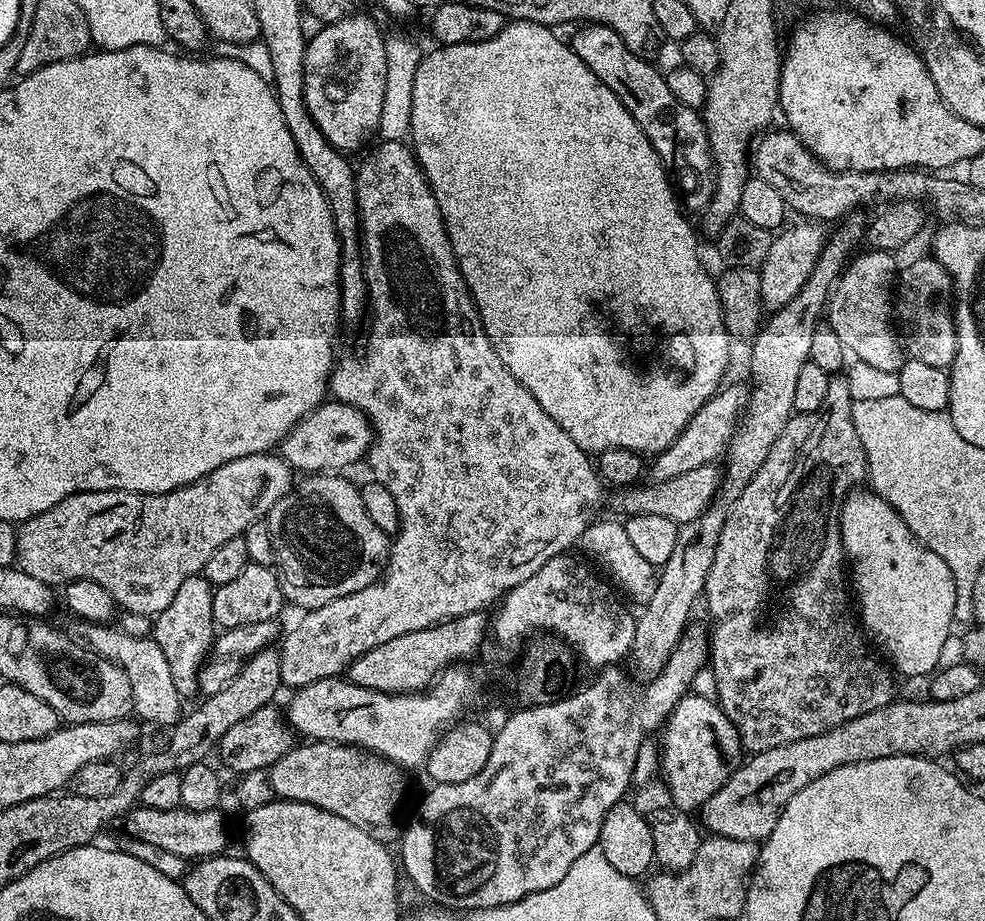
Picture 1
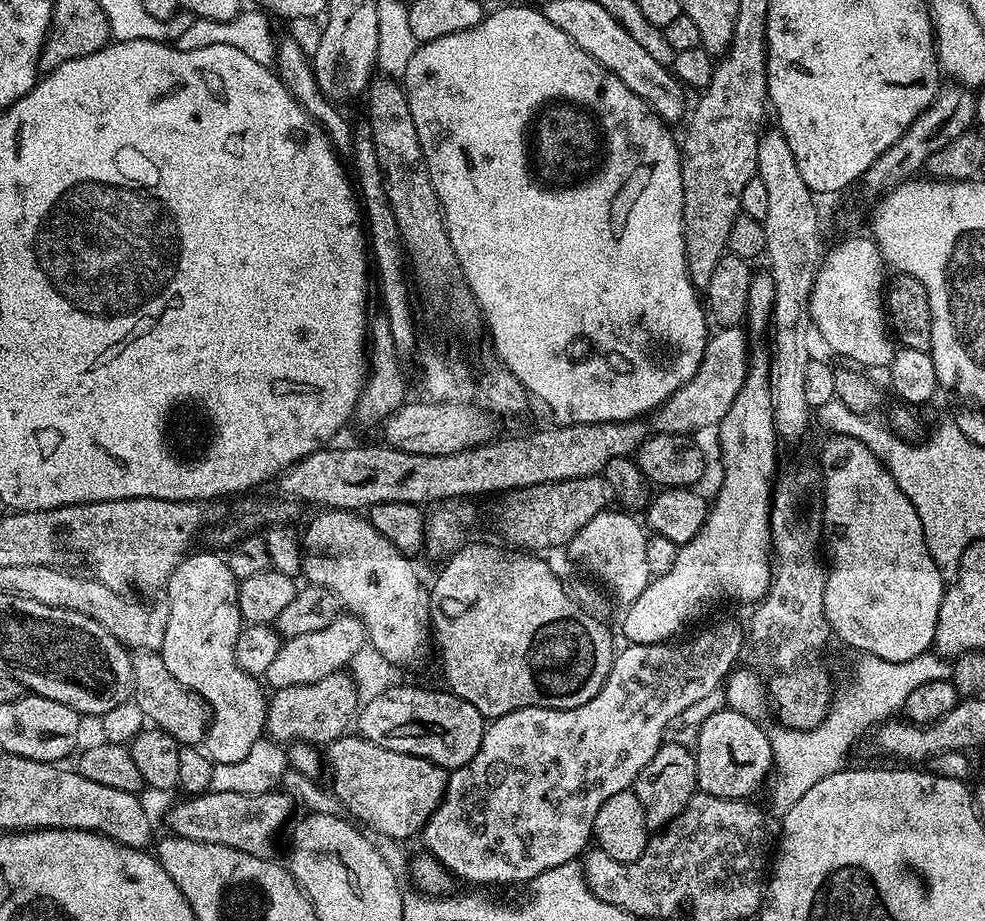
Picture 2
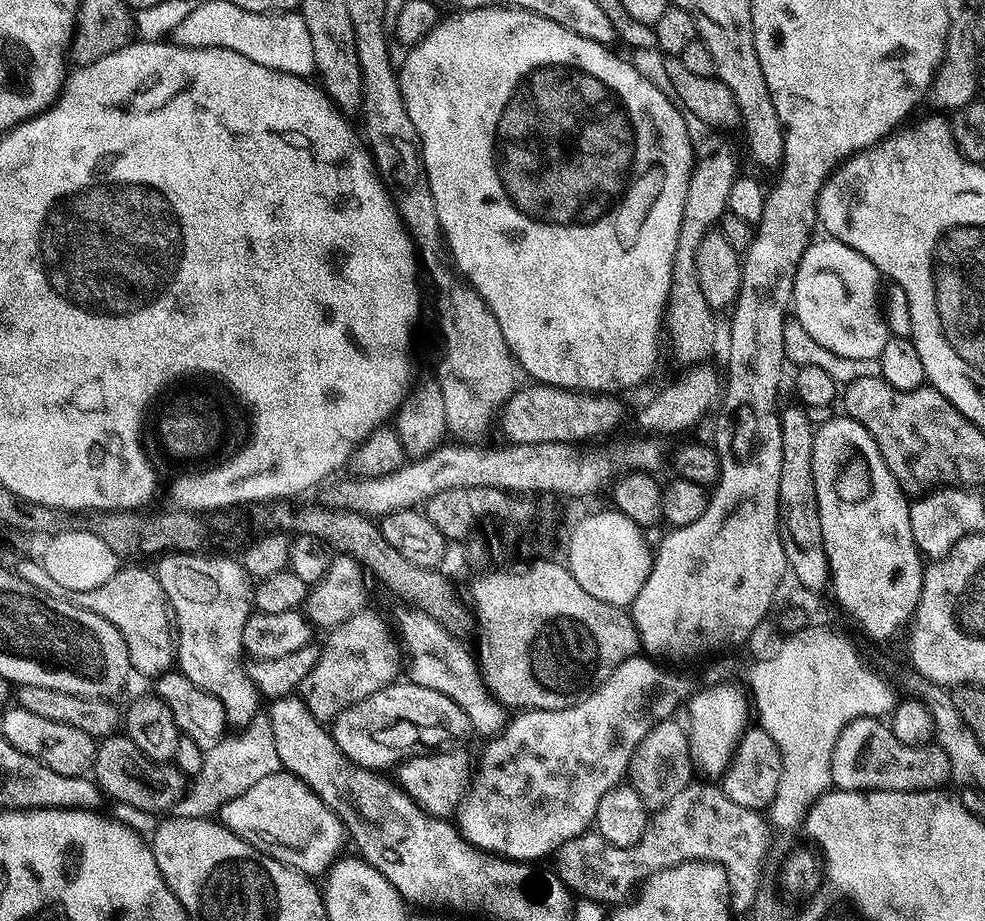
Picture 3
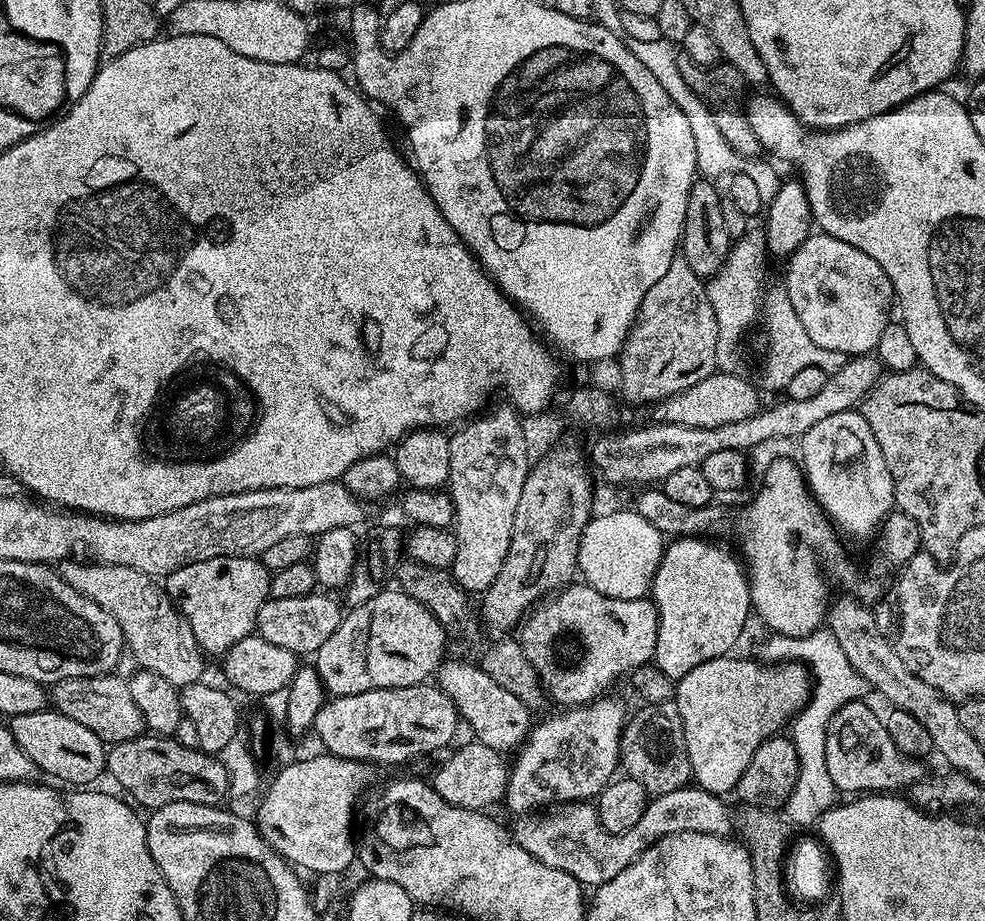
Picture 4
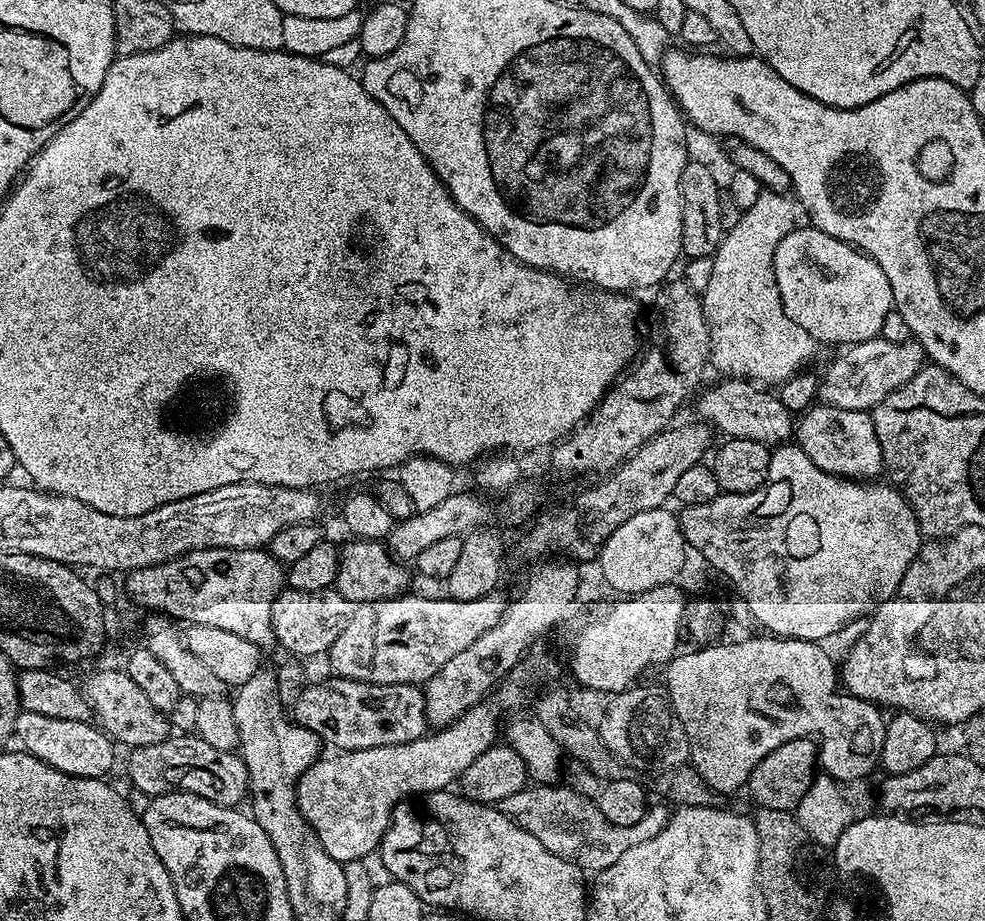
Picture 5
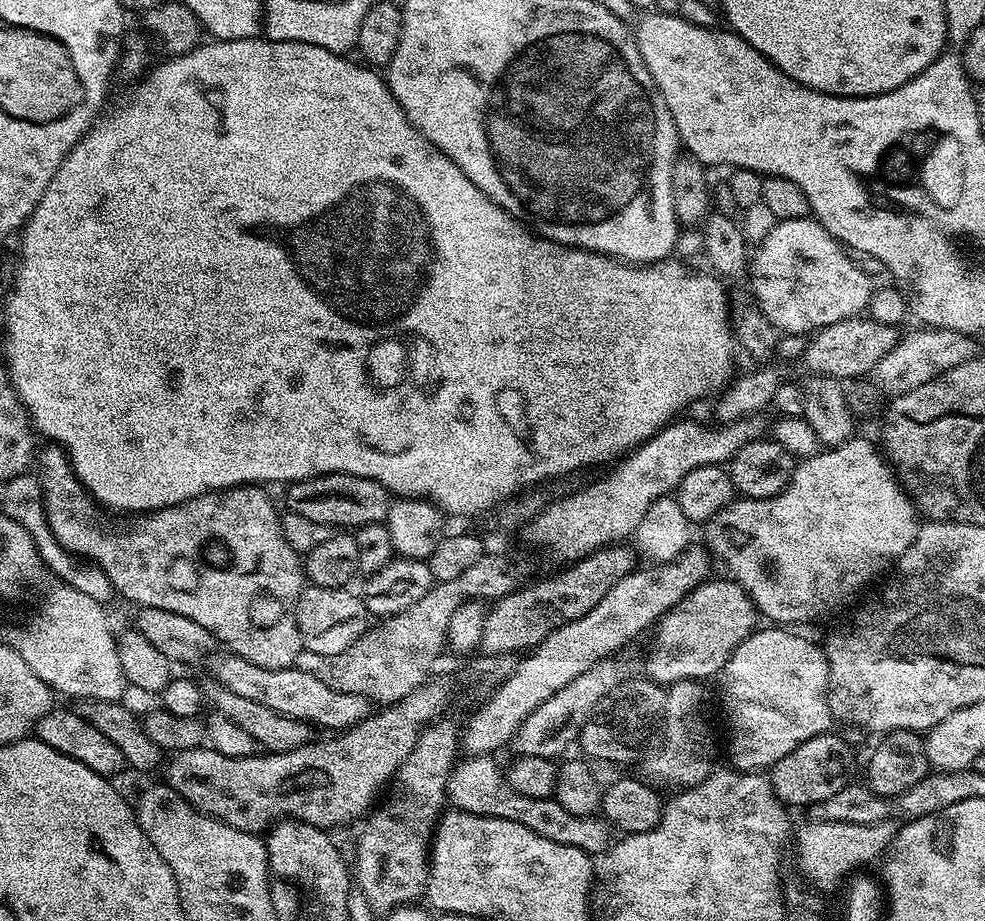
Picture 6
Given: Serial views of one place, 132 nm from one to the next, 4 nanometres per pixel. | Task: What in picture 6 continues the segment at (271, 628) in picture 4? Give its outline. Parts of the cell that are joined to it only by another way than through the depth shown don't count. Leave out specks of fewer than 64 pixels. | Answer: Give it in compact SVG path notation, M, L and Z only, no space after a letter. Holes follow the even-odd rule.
M305 586L296 603L296 625L300 643L327 658L338 658L370 627L370 614L363 599L348 588Z

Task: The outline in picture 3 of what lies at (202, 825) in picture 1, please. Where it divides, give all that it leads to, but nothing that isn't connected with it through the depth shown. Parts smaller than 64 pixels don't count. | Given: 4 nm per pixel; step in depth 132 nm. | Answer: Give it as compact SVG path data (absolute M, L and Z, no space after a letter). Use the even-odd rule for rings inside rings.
M283 770L266 775L266 778L259 779L244 794L230 798L219 809L218 820L225 828L230 829L235 836L242 838L250 846L263 849L278 862L289 864L291 868L297 868L309 878L316 878L316 875L319 877L327 873L333 861L341 855L340 847L343 846L344 840L346 844L344 823L340 821L339 816L335 816L324 805L322 798L318 798L318 794L314 794L314 790L306 786L306 782L302 782L293 772Z

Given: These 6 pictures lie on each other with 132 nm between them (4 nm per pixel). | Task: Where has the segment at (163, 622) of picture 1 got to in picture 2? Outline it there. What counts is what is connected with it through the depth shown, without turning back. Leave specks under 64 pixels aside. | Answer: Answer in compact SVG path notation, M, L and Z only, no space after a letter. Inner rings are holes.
M215 551L195 552L185 556L168 579L166 638L159 654L166 662L166 670L208 704L208 733L202 744L209 760L213 765L234 764L242 762L265 733L269 697L261 681L246 674L236 661L236 643L242 627L238 610L240 586L230 574L227 559Z

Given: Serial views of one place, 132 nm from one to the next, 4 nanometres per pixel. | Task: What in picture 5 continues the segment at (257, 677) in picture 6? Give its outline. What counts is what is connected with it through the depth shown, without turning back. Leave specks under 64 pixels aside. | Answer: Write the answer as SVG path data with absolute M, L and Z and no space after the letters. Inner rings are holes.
M331 678L321 684L309 683L301 690L300 696L294 703L295 723L309 728L314 734L320 736L325 745L333 744L333 749L340 752L353 752L354 750L370 750L374 746L394 746L414 742L419 736L429 731L430 725L426 718L424 693L414 684L372 684L371 682L358 682L343 678Z

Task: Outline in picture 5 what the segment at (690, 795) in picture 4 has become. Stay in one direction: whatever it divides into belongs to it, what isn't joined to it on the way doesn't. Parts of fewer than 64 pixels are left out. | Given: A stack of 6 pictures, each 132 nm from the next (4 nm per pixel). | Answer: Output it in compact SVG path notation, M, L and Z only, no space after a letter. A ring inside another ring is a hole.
M556 784L529 786L518 794L510 794L510 798L500 801L498 807L514 823L522 826L522 830L534 834L534 838L538 838L538 842L542 842L550 854L558 854L558 858L574 862L588 874L606 870L606 866L614 866L614 862L618 862L626 850L654 838L654 834L666 826L670 815L667 807L652 806L642 822L634 822L634 826L614 826L614 822L606 822L602 810L591 795L583 796L572 788L560 787Z

